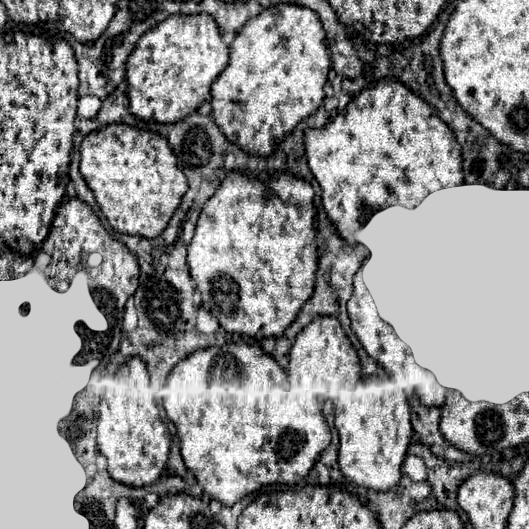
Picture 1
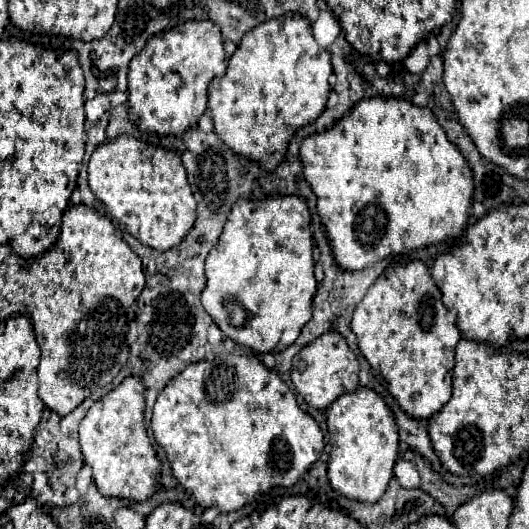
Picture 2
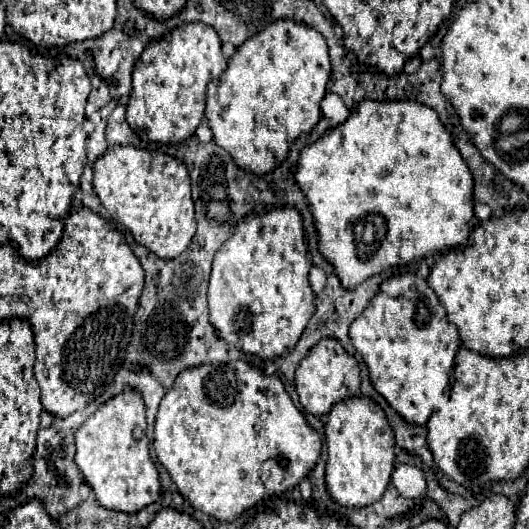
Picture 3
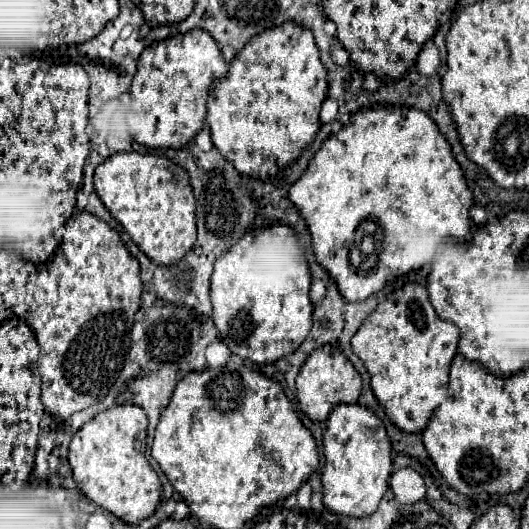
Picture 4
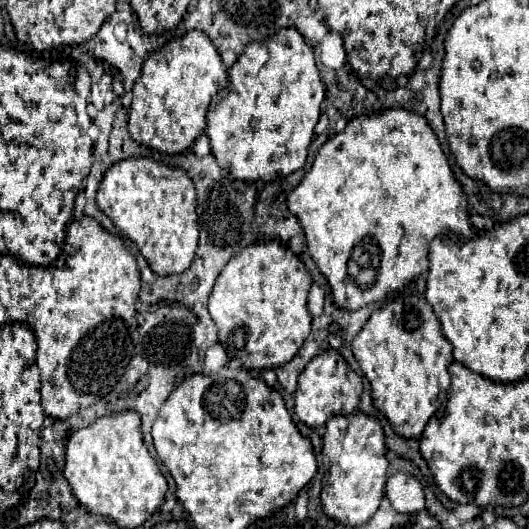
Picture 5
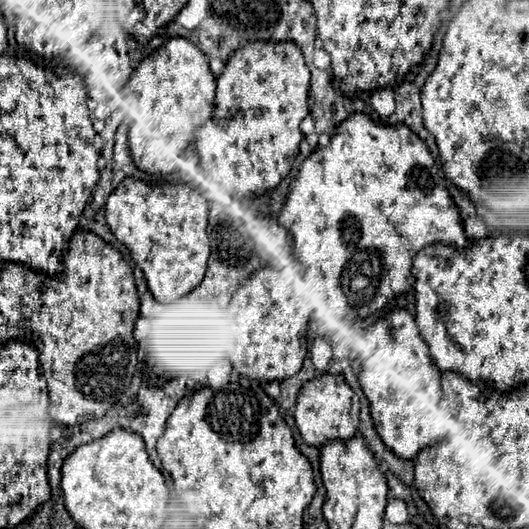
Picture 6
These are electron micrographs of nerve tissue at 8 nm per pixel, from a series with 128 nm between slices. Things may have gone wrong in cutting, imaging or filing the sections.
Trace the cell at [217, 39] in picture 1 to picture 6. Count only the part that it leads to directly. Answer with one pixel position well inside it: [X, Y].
[172, 93]

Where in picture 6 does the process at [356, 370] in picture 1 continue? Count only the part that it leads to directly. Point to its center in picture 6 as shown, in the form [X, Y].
[327, 410]

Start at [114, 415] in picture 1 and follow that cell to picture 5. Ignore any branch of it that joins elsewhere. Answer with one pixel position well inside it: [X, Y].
[108, 468]

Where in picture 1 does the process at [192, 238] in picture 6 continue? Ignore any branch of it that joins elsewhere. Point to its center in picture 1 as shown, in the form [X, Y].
[135, 176]

